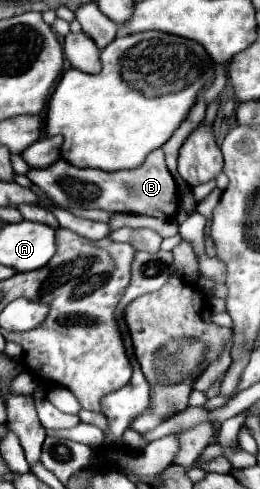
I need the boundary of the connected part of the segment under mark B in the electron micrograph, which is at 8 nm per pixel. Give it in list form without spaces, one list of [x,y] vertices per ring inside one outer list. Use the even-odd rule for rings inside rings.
[[[161,148],[153,150],[147,160],[133,170],[117,170],[105,172],[97,168],[77,168],[65,160],[57,160],[49,168],[43,170],[29,170],[29,180],[41,188],[41,192],[57,206],[63,208],[99,208],[105,212],[141,212],[143,216],[155,216],[159,220],[173,220],[179,208],[177,184],[167,170],[165,154]],[[113,206],[129,206],[129,208],[147,208],[145,210],[127,210],[127,208],[113,208]]]

